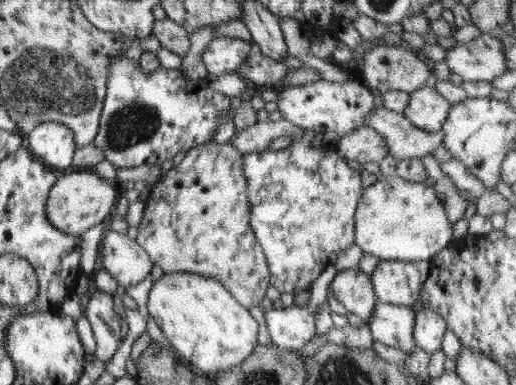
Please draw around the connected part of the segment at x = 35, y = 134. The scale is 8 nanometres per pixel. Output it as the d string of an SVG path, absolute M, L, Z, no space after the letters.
M57 122L39 124L24 136L24 143L42 163L57 169L68 168L77 150L72 130Z

